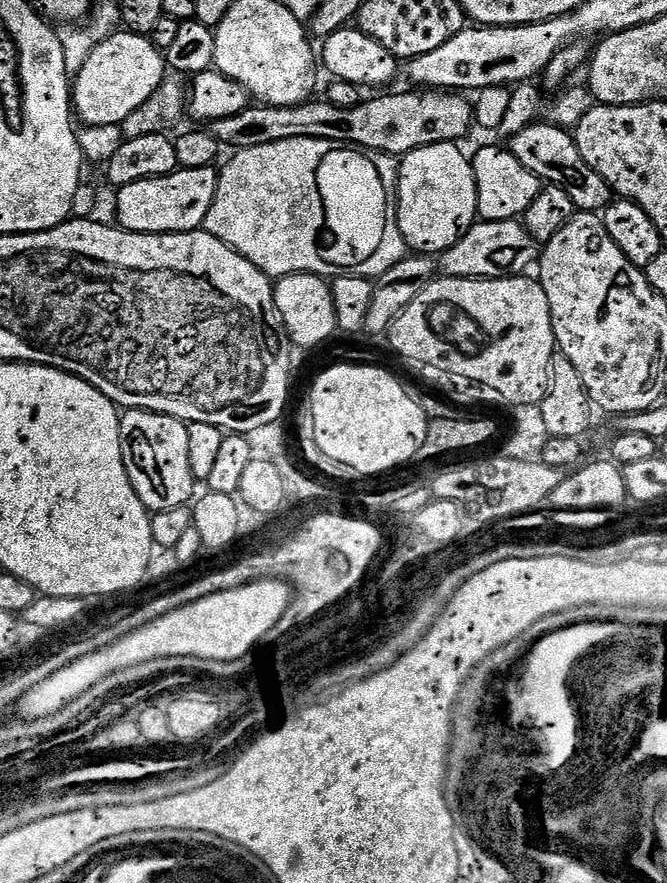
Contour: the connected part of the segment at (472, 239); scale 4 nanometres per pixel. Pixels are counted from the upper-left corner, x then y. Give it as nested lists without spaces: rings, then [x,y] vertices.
[[[519,219],[514,220],[486,220],[472,225],[470,231],[454,246],[439,253],[438,268],[444,276],[453,276],[463,280],[501,280],[503,276],[518,276],[527,273],[528,267],[535,265],[538,260],[538,241]]]

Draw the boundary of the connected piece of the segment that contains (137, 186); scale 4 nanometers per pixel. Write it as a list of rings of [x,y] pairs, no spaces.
[[[215,167],[177,168],[162,178],[146,178],[130,182],[115,193],[116,220],[128,232],[166,234],[194,232],[205,227],[220,177]]]

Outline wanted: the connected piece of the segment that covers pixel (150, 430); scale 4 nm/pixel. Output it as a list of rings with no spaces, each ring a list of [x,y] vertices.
[[[125,411],[120,417],[120,445],[126,474],[149,513],[170,510],[193,499],[190,438],[185,421],[164,416],[160,412]]]

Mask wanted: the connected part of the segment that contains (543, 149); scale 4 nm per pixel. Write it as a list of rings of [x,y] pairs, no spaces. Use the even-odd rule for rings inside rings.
[[[533,122],[513,136],[510,140],[510,151],[541,182],[558,184],[562,190],[566,190],[579,211],[603,213],[614,199],[612,187],[605,182],[602,174],[598,174],[598,170],[594,170],[594,166],[590,166],[590,162],[586,162],[586,158],[582,158],[571,131],[557,127],[552,122],[540,123]]]

